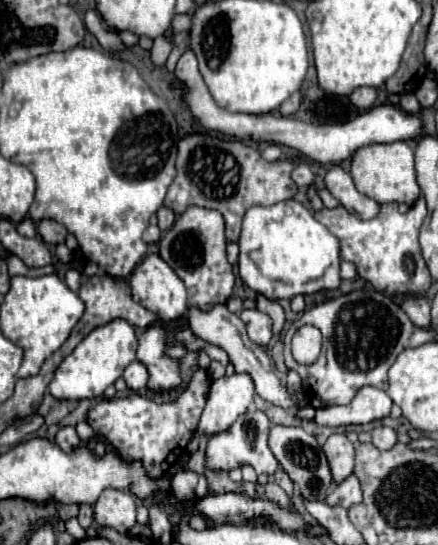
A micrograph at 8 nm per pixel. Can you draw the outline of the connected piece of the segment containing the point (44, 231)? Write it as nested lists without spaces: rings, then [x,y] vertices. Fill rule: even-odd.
[[[42,219],[38,223],[38,233],[44,239],[44,243],[50,245],[50,247],[54,247],[58,243],[64,243],[64,239],[68,235],[66,227],[62,227],[58,221],[52,221],[52,219]]]

